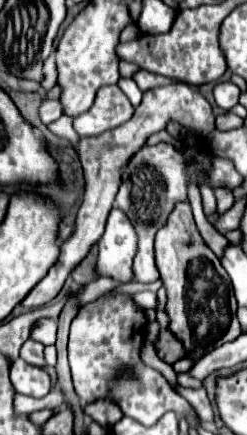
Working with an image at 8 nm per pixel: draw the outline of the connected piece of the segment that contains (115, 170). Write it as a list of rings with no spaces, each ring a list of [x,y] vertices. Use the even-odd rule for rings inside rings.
[[[173,82],[167,86],[157,86],[149,92],[143,92],[143,100],[135,108],[133,118],[129,122],[125,122],[123,126],[119,126],[117,130],[109,130],[97,138],[81,138],[81,142],[77,144],[77,152],[79,152],[79,158],[81,158],[81,164],[85,170],[85,198],[79,208],[79,214],[77,214],[79,222],[77,222],[73,234],[61,244],[57,262],[49,268],[47,276],[25,296],[21,306],[25,306],[27,310],[39,308],[39,306],[49,304],[59,294],[65,278],[87,256],[89,248],[101,238],[105,220],[109,216],[109,210],[113,208],[113,200],[115,200],[115,194],[121,184],[123,166],[145,144],[147,136],[163,130],[169,124],[169,120],[181,124],[185,130],[191,130],[199,136],[207,136],[215,130],[215,116],[213,116],[211,104],[205,100],[205,96],[199,92],[199,88],[195,88],[187,82]]]

